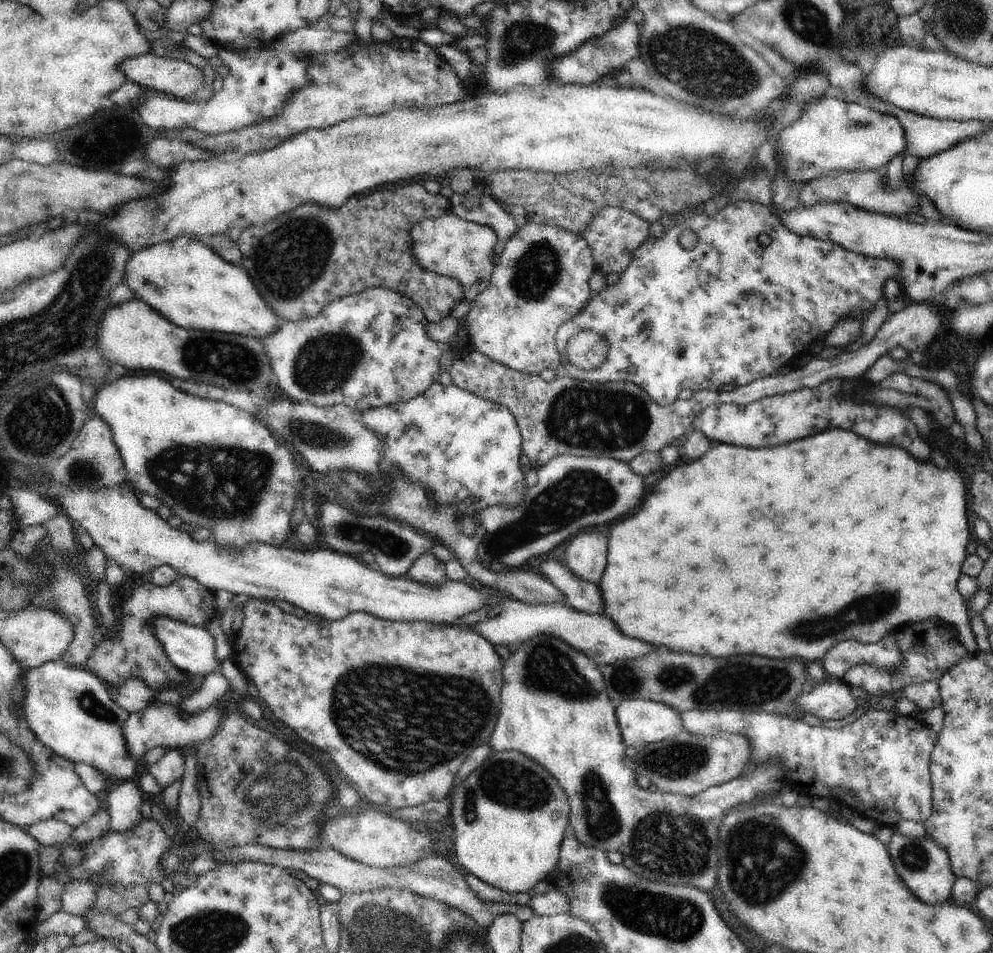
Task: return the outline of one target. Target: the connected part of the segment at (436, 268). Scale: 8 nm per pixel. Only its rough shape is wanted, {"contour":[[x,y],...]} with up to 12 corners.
{"contour":[[450,210],[410,230],[420,268],[458,280],[464,300],[496,265],[492,228]]}

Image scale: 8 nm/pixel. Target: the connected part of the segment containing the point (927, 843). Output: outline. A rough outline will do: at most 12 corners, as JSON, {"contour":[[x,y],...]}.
{"contour":[[893,834],[896,872],[922,902],[951,900],[946,850]]}

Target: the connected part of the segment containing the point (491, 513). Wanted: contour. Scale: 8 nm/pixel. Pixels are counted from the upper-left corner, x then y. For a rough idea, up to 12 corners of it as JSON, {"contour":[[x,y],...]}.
{"contour":[[556,456],[516,506],[467,519],[473,557],[521,570],[632,514],[644,478]]}

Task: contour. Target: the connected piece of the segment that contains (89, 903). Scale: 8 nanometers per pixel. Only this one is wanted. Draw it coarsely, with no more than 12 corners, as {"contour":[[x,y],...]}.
{"contour":[[72,880],[62,910],[83,916],[93,908],[100,882]]}

